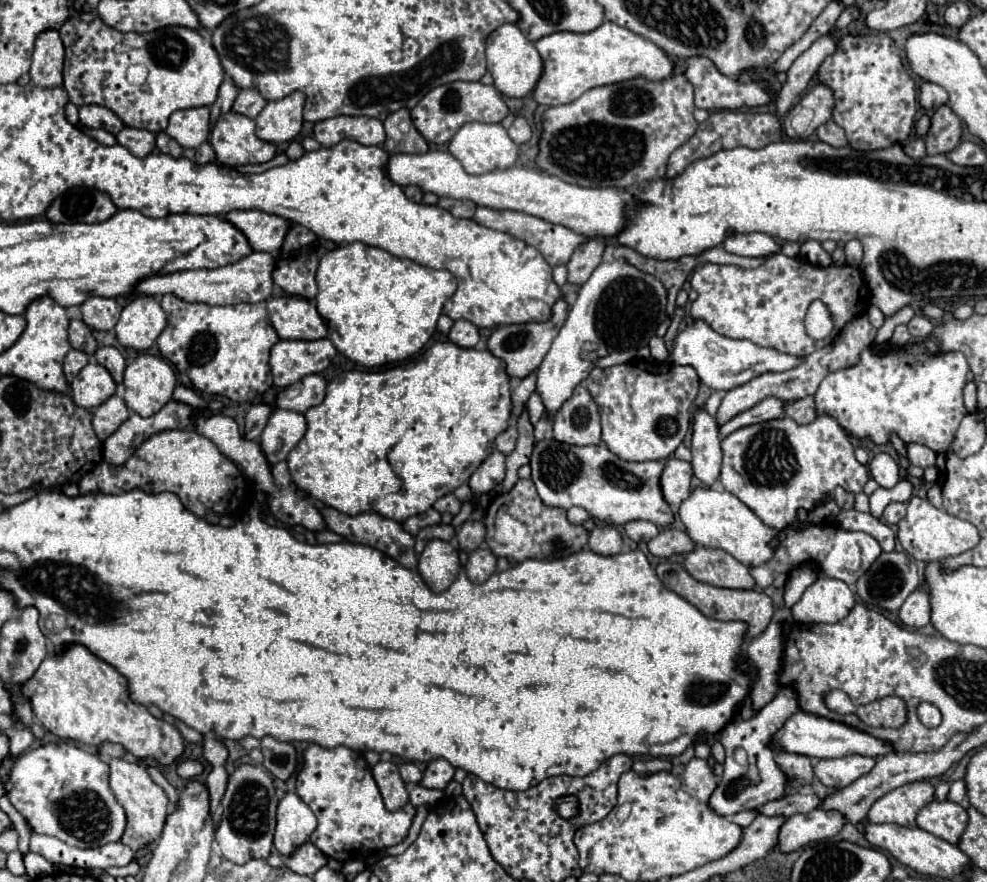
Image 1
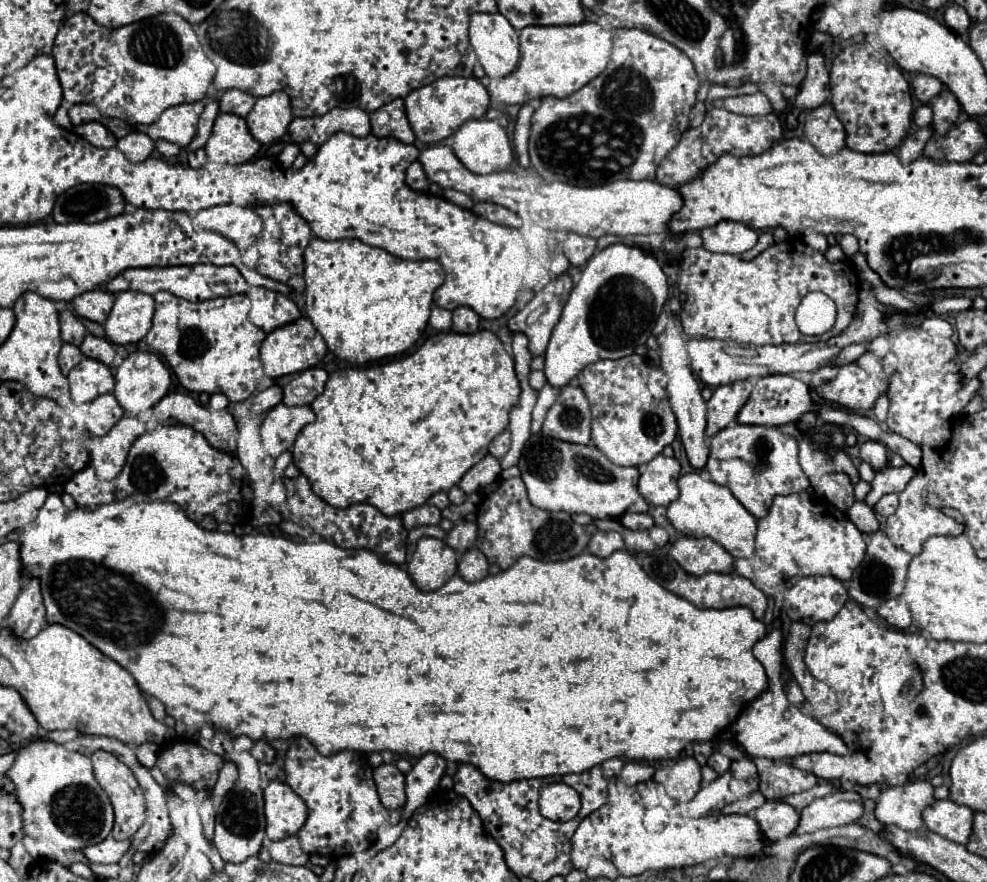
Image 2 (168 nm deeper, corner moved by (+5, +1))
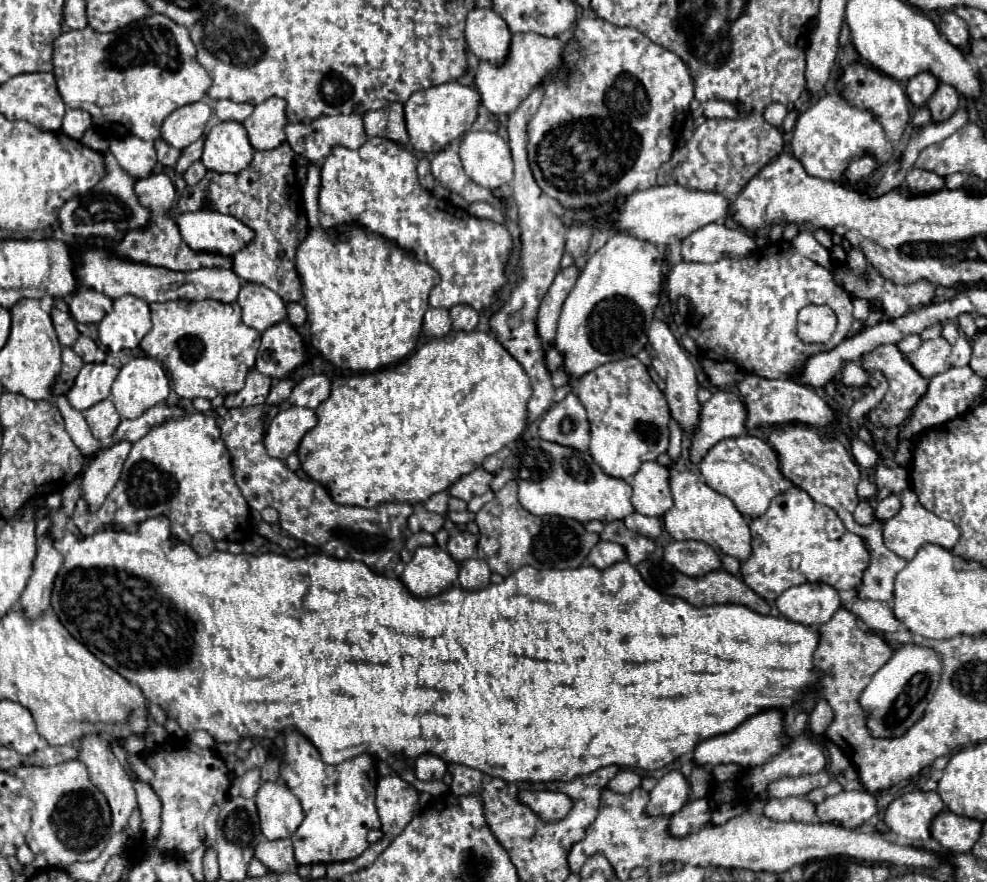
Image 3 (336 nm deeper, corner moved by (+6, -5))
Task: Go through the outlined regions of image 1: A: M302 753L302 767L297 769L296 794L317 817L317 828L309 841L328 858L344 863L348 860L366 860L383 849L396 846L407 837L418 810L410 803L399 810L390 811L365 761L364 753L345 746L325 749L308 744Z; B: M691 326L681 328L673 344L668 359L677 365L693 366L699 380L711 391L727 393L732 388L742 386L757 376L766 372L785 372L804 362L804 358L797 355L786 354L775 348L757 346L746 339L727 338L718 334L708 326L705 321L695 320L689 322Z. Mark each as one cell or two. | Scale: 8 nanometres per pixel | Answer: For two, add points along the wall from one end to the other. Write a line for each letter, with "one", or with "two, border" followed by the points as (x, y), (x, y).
A: one
B: one

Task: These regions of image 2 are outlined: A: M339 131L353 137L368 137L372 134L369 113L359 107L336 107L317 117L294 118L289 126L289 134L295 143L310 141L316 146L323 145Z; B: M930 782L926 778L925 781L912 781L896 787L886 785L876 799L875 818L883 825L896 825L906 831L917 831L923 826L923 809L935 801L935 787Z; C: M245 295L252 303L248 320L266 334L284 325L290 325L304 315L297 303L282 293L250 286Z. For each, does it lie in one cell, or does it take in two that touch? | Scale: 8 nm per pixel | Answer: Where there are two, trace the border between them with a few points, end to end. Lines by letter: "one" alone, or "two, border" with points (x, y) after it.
A: one
B: one
C: one

